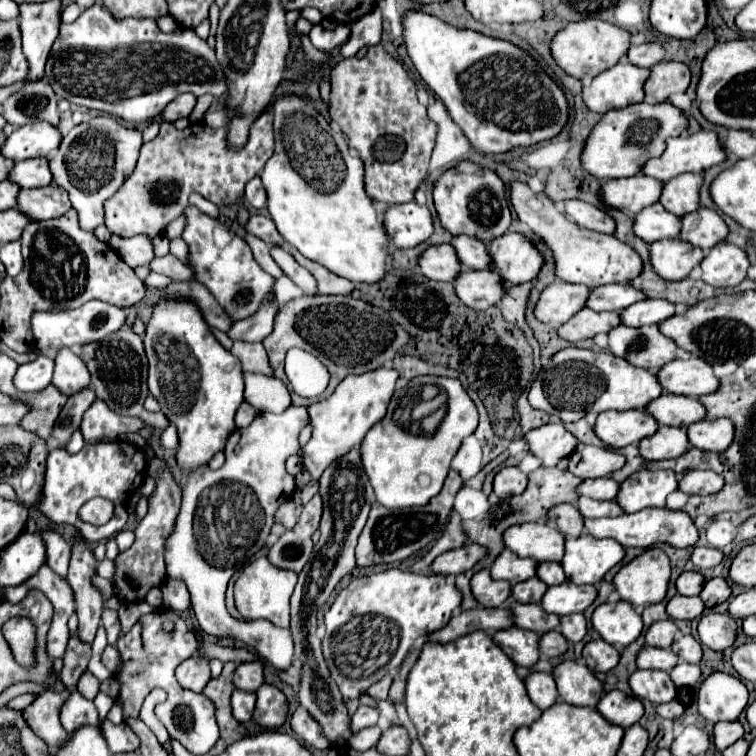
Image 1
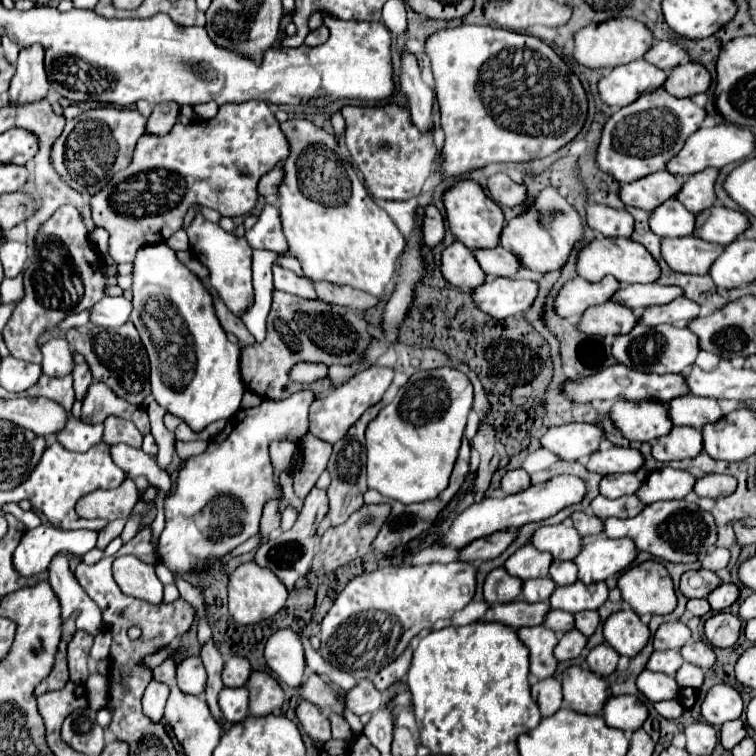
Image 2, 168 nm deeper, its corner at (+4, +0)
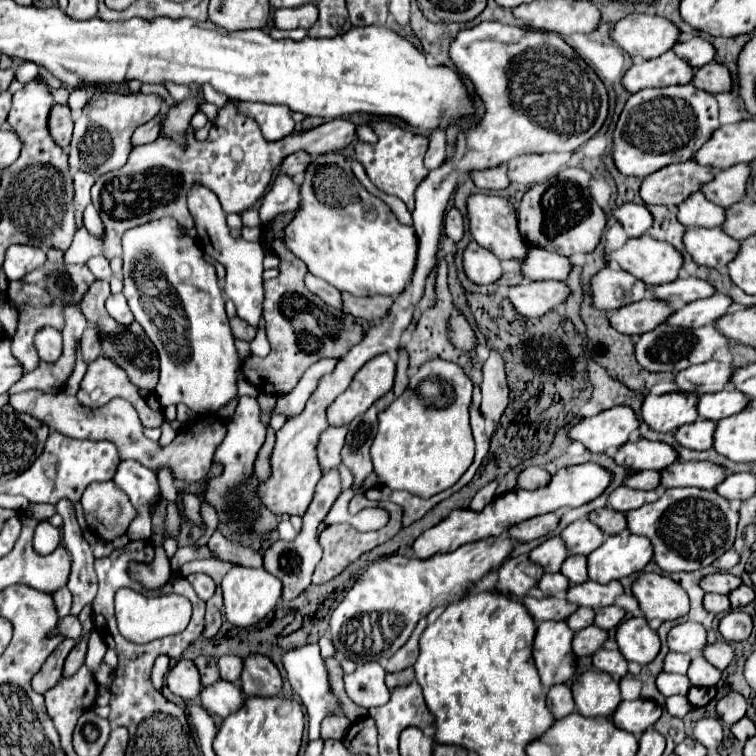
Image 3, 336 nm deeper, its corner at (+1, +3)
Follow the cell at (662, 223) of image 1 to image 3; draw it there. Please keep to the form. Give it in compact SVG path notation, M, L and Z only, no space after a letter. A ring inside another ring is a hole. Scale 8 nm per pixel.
M699 190L691 194L685 204L679 204L677 218L685 226L721 226L725 222L725 208L713 204L711 200L705 198L705 194Z

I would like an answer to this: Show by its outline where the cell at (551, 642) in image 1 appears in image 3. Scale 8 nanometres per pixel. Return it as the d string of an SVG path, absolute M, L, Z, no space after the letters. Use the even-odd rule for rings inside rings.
M599 626L583 628L575 634L573 652L575 652L575 656L593 656L603 646L605 640L607 640L607 632L601 630Z

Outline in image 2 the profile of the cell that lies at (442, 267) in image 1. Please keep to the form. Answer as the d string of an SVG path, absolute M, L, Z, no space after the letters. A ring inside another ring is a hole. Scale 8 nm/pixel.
M454 241L450 247L444 249L442 259L440 259L440 271L442 277L454 285L454 287L464 287L472 289L480 283L484 283L486 275L480 271L480 265L476 263L472 251L464 247L464 243Z

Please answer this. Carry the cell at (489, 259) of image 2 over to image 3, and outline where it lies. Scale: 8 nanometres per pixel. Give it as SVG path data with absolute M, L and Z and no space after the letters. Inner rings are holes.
M533 248L521 264L521 272L531 280L567 280L571 268L571 258L543 248Z

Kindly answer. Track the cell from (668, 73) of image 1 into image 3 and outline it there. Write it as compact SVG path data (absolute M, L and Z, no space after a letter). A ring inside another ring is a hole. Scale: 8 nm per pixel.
M711 62L711 64L705 64L703 68L697 68L693 84L709 94L733 90L733 78L731 78L729 70L719 62Z

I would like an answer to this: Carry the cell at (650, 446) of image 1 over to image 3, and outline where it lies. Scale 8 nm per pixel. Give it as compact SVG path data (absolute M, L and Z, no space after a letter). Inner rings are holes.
M699 416L695 422L679 428L675 436L677 436L679 444L683 444L689 450L707 450L713 446L715 428L717 428L717 422Z

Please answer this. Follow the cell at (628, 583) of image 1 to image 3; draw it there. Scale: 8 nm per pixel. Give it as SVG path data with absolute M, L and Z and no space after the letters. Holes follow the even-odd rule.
M641 574L633 584L633 594L647 620L677 620L689 612L689 596L671 578L661 574Z

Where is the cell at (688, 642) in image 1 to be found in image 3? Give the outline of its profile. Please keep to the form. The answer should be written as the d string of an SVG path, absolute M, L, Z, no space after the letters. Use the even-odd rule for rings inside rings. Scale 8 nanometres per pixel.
M717 640L715 644L707 644L707 648L703 650L703 656L715 668L725 670L729 666L729 662L735 658L735 652L733 652L731 644L727 644L725 640Z

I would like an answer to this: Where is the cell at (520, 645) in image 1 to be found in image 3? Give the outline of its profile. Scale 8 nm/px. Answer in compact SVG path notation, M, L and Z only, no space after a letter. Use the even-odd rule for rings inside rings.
M541 622L533 644L533 660L541 684L549 690L555 684L567 684L575 674L575 654L571 640L575 632L565 622Z

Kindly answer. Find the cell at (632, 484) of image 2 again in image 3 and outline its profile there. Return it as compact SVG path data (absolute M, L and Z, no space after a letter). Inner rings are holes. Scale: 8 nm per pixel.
M643 470L643 472L633 472L631 476L627 476L627 484L631 488L639 488L639 490L657 490L661 486L661 472L655 470Z

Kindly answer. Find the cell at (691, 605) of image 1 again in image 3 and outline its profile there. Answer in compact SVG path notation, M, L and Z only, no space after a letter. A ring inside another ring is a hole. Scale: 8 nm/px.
M707 594L703 604L707 606L709 612L713 614L721 614L721 612L727 612L731 610L731 602L729 602L729 596L723 596L723 594Z

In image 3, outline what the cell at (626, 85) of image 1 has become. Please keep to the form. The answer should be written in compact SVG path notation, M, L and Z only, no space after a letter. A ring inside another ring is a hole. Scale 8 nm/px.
M665 52L659 58L635 62L623 76L623 86L635 94L643 88L661 88L673 84L689 84L693 80L695 68L685 60L675 56L675 52Z

